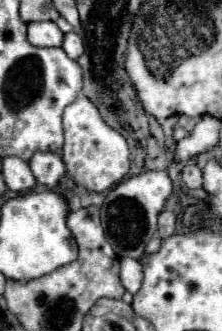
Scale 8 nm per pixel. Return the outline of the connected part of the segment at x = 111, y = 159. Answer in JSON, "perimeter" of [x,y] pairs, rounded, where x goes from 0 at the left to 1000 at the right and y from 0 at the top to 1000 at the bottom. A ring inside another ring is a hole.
{"perimeter":[[[356,290],[329,314],[293,326],[284,344],[284,393],[293,393],[293,435],[284,435],[284,489],[302,502],[302,526],[329,550],[401,580],[473,580],[536,556],[590,502],[581,441],[554,405],[527,405],[437,338],[401,296]]]}

